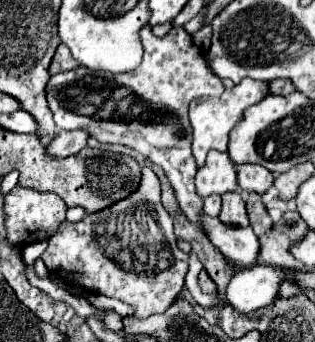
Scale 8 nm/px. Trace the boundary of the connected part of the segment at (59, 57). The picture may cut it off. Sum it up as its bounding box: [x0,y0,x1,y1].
[50,45,72,75]

